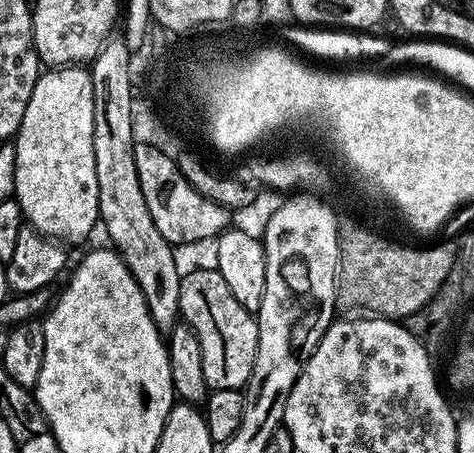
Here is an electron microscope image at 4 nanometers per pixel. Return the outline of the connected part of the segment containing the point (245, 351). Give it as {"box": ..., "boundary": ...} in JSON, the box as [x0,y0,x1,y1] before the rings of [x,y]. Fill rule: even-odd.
{"box":[179,267,259,389],"boundary":[[[199,267],[181,278],[179,313],[201,341],[201,365],[205,365],[208,388],[243,389],[251,379],[259,344],[259,325],[256,316],[247,311],[225,285],[225,277],[214,267]]]}

